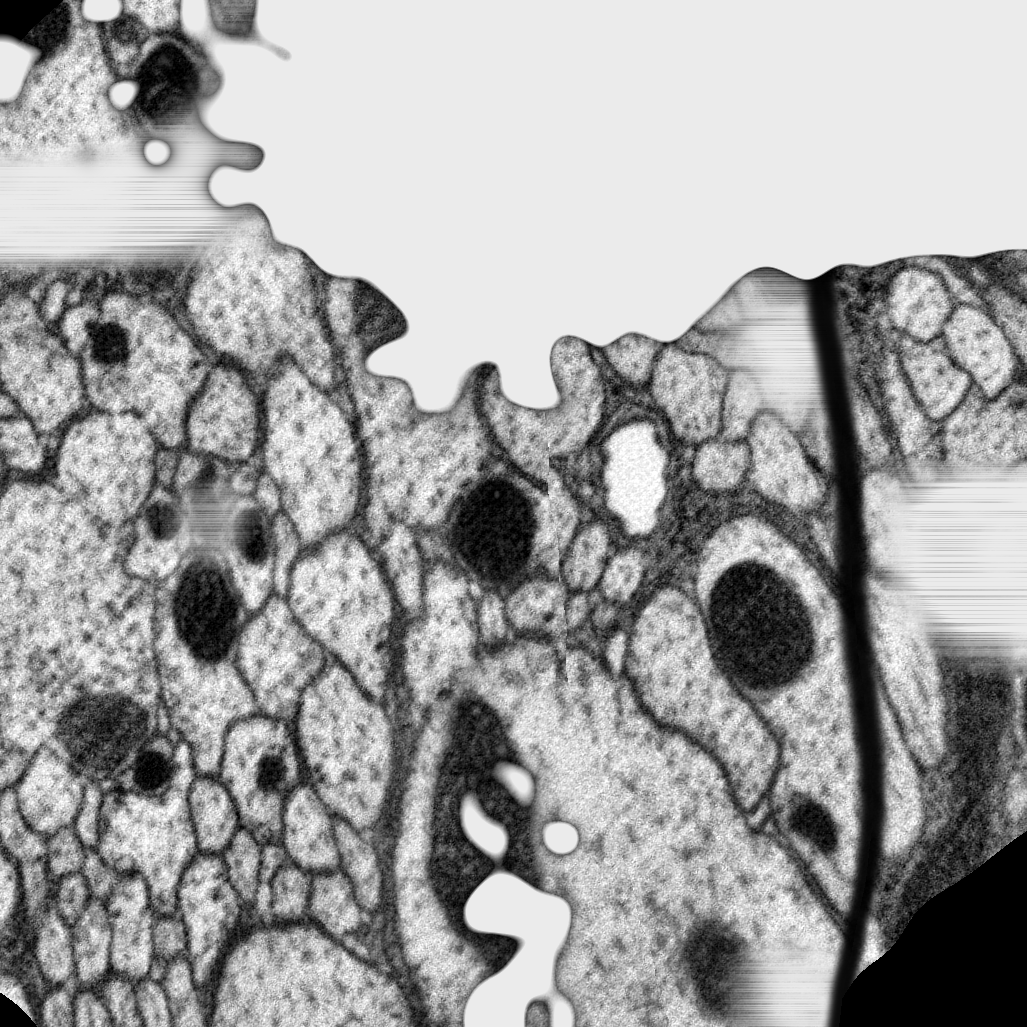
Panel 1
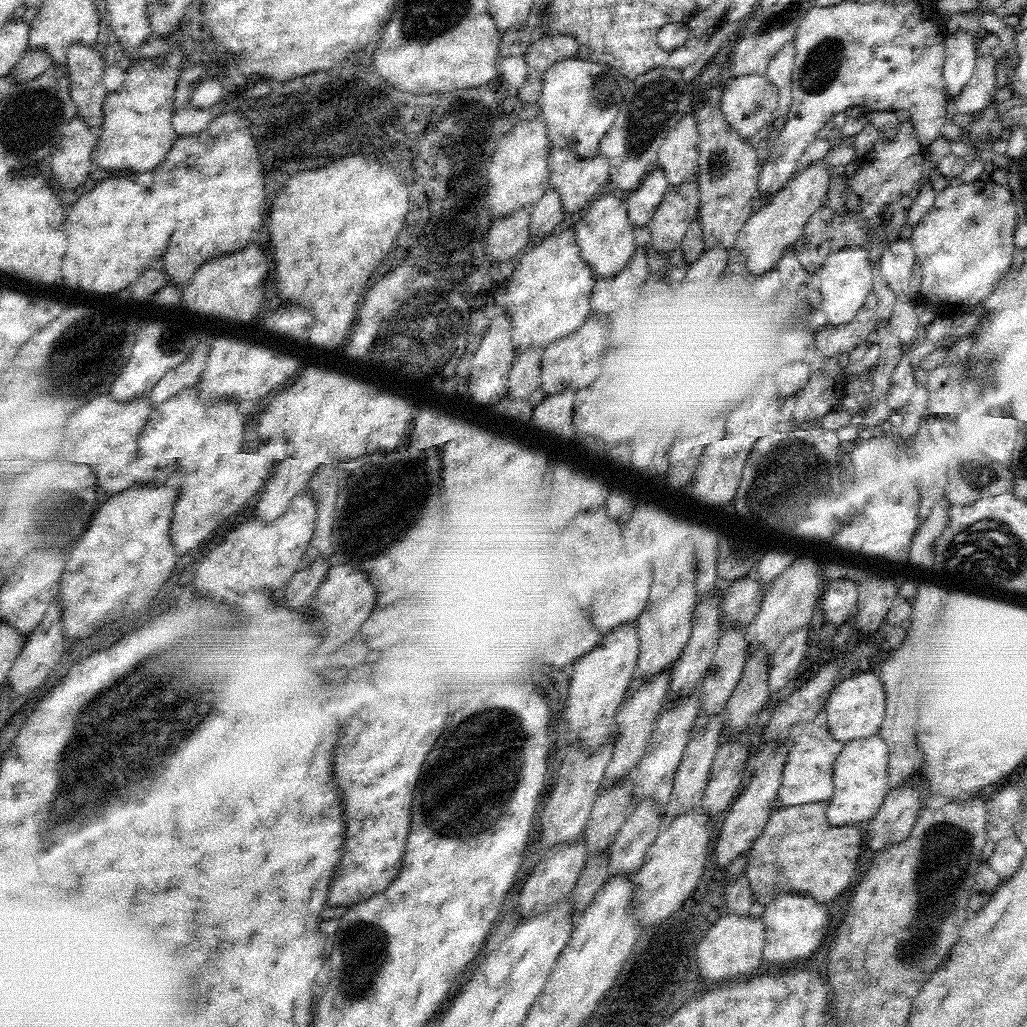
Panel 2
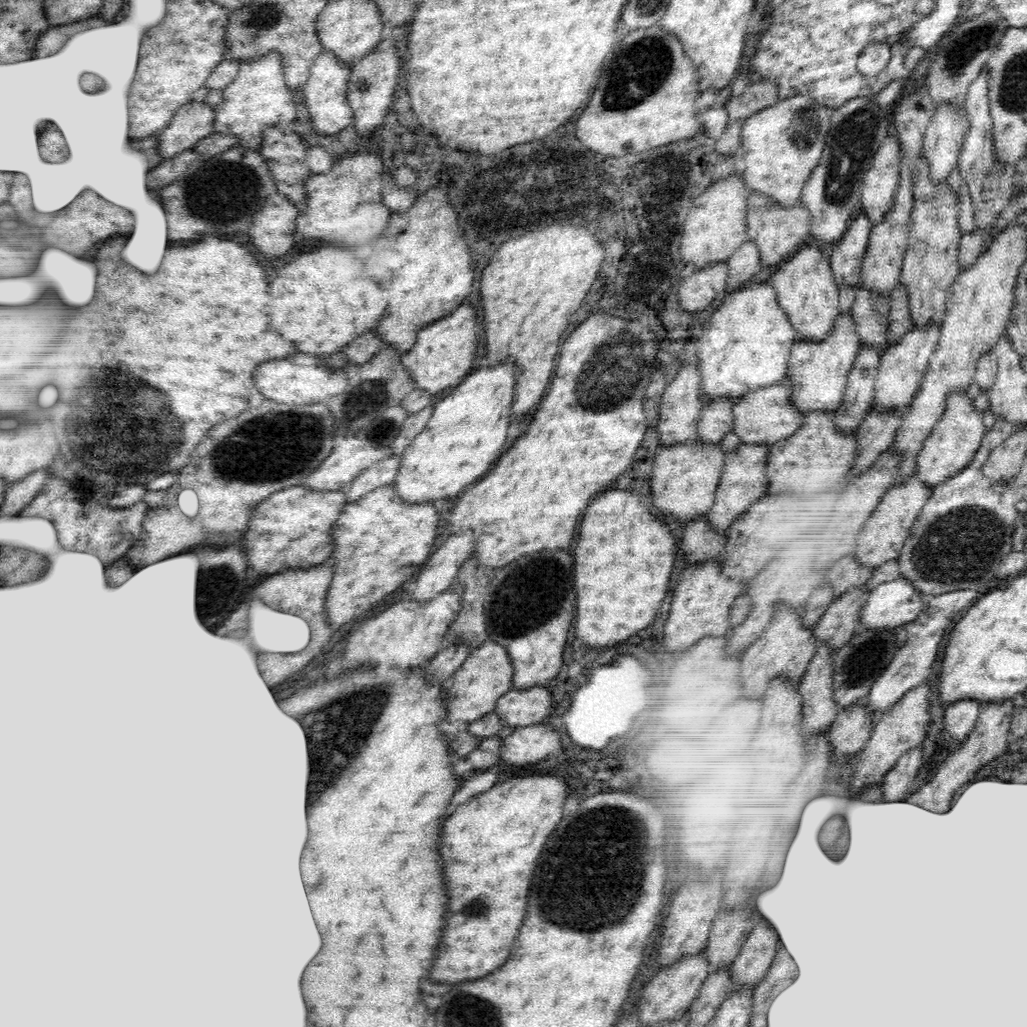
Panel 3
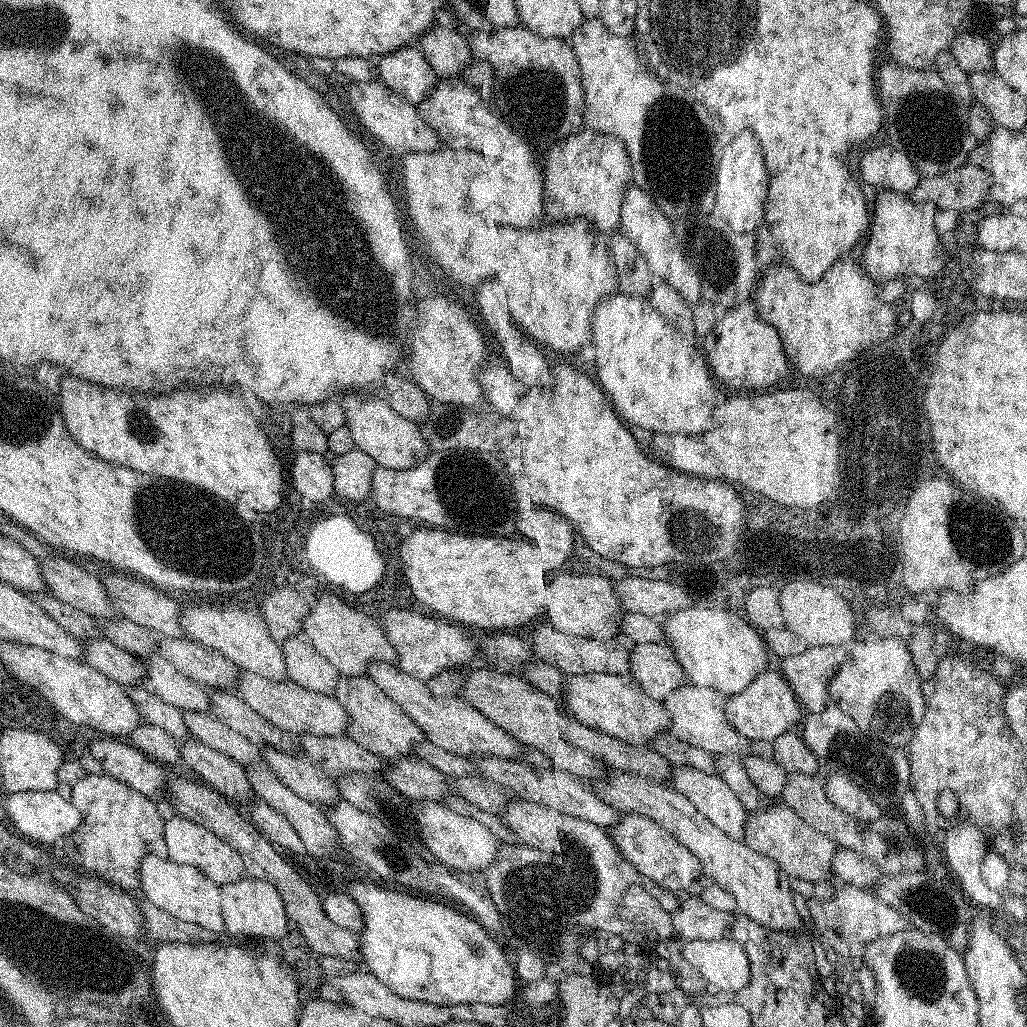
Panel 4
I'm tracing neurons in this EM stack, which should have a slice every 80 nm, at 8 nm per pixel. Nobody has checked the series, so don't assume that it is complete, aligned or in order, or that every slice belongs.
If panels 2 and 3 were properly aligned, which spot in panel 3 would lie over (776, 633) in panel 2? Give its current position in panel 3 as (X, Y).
(900, 740)

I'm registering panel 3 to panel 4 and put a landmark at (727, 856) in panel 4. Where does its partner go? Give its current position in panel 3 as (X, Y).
(949, 370)

